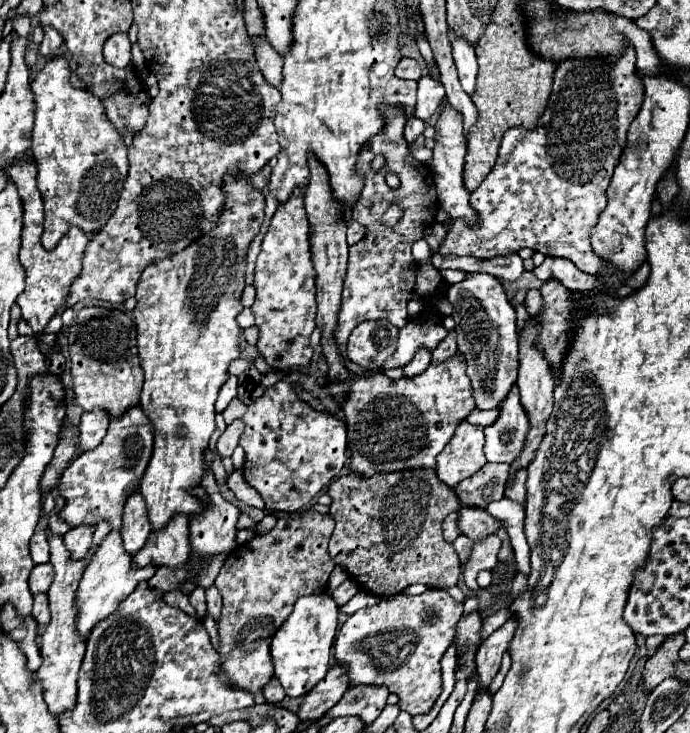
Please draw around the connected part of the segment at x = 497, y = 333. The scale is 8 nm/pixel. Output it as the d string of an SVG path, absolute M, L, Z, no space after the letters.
M475 273L463 283L447 289L447 299L453 305L453 321L459 343L459 353L467 361L467 375L471 379L471 391L477 409L497 409L499 401L507 397L507 389L515 385L519 369L519 337L515 325L515 309L507 301L501 283L483 273Z

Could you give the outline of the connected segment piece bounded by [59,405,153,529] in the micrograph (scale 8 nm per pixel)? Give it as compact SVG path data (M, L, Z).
M139 405L127 409L119 421L111 421L107 435L97 449L85 451L65 469L59 483L59 493L65 497L65 507L59 513L61 519L71 527L81 523L97 525L101 519L109 519L113 529L121 529L121 513L129 497L127 489L143 475L143 469L147 469L151 445L151 421L143 417L143 409L139 409Z

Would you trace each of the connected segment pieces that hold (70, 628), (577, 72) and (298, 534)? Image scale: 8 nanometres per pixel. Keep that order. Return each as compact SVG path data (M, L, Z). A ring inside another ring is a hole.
M45 529L45 533L49 535L51 565L55 569L55 581L47 593L49 607L51 607L51 623L47 625L41 637L43 665L37 671L37 679L43 683L43 695L45 695L45 703L49 705L49 711L53 715L61 715L63 711L71 711L75 707L77 675L85 655L85 641L83 637L79 637L79 633L75 633L75 589L79 587L85 565L83 565L83 559L79 561L71 559L67 547L63 545L63 535L53 533L51 529Z
M627 53L619 59L569 59L557 65L553 93L547 109L539 119L537 129L527 131L513 127L503 135L499 157L487 179L471 193L471 207L479 213L479 225L467 227L461 221L453 221L447 239L441 243L443 255L473 255L489 259L501 253L517 253L523 247L539 251L547 257L563 257L573 261L579 271L597 275L605 269L601 257L591 251L591 229L607 205L607 187L615 165L625 147L625 137L631 121L637 117L643 103L643 83L635 77L635 53Z
M307 511L295 519L279 519L271 533L255 537L247 545L249 549L227 557L215 581L223 595L221 621L217 621L217 653L221 655L219 673L233 689L257 693L271 681L273 661L269 643L273 633L289 617L299 597L327 591L327 579L335 567L327 551L333 527L335 521L331 515Z

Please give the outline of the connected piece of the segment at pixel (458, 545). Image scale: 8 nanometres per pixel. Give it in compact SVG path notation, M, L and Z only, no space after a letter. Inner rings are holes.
M461 535L461 537L457 537L457 541L453 543L453 547L455 547L455 551L457 551L457 555L459 555L461 563L465 565L465 563L469 561L469 557L471 557L471 549L473 549L473 541L471 541L469 537Z

